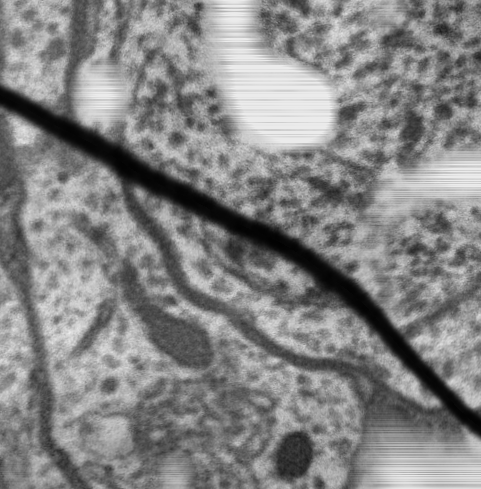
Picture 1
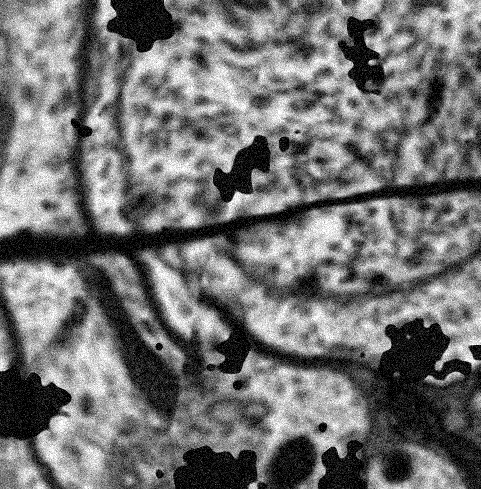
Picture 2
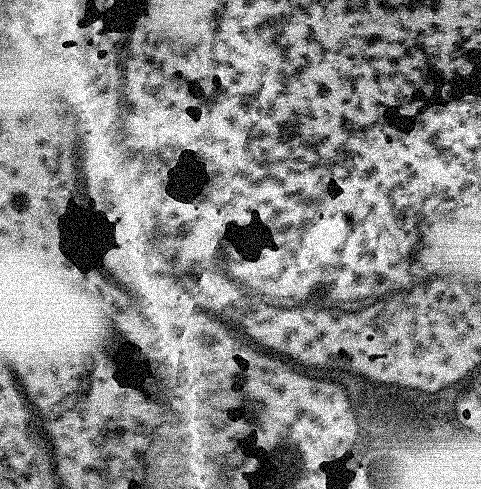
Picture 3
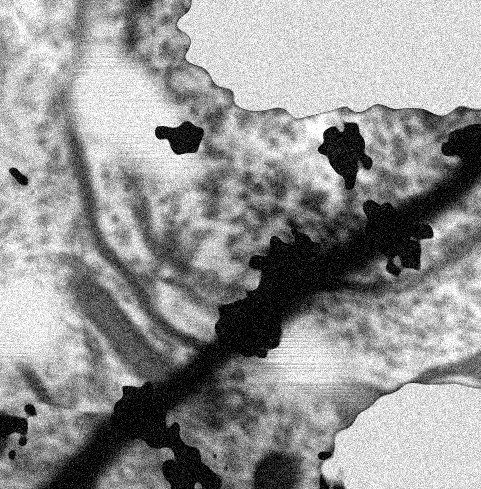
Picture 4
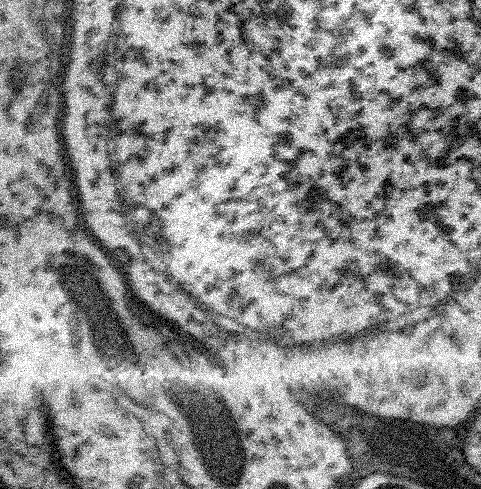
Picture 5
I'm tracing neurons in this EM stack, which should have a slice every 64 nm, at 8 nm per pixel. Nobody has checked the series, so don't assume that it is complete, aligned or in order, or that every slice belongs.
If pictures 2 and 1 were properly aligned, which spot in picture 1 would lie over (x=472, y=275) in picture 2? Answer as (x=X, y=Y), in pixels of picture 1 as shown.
(x=467, y=316)

